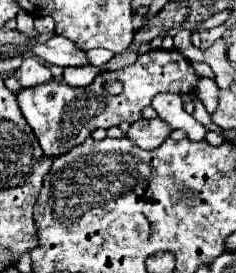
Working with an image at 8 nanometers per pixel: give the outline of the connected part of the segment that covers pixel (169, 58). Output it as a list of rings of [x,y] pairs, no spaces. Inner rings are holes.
[[[150,51],[144,55],[138,55],[138,59],[118,71],[104,71],[100,73],[94,83],[88,87],[70,87],[64,81],[50,81],[42,83],[38,87],[22,89],[18,93],[18,103],[22,109],[22,115],[26,117],[28,125],[32,127],[42,151],[46,157],[58,157],[70,151],[76,145],[84,143],[84,129],[88,135],[96,131],[98,127],[110,129],[114,125],[120,125],[122,121],[136,123],[140,119],[140,113],[144,107],[148,107],[158,93],[196,93],[198,99],[208,109],[208,115],[212,115],[218,107],[218,85],[212,79],[200,79],[192,65],[182,57],[182,53],[174,51]],[[108,79],[118,79],[124,85],[124,91],[116,97],[110,97],[104,91],[104,83]]]

